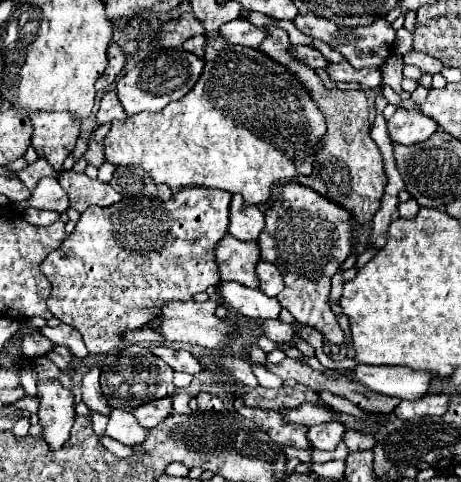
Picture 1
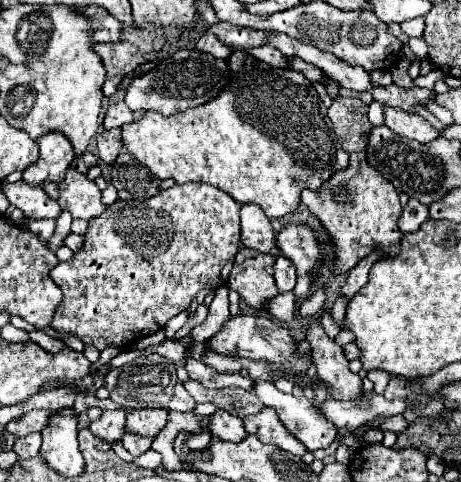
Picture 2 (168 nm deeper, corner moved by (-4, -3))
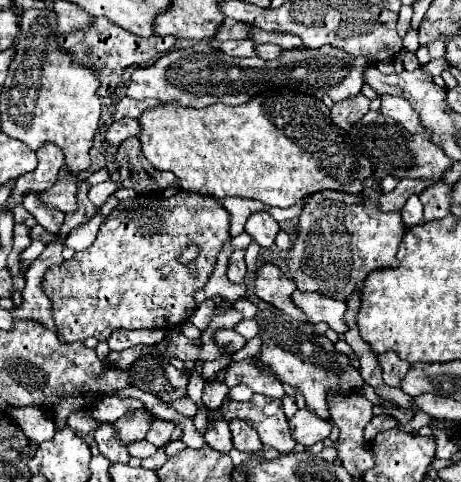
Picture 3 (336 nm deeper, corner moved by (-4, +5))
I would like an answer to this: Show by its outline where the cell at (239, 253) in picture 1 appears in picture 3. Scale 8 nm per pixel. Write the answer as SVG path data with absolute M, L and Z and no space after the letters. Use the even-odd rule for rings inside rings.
M264 264L258 270L256 276L256 286L254 286L254 294L272 304L274 308L282 310L284 314L288 314L292 320L298 322L308 322L308 318L304 318L304 312L292 302L292 292L296 290L296 284L292 280L288 280L278 266L274 264Z

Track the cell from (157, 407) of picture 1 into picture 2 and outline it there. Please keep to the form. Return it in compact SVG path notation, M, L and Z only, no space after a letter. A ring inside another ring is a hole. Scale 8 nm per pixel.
M130 410L126 416L126 428L140 436L156 436L168 422L168 410Z

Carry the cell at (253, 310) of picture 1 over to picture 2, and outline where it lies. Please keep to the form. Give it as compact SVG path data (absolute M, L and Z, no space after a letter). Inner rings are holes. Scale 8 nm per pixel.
M292 292L286 294L278 294L276 298L268 300L268 304L264 304L264 308L270 312L270 316L274 320L280 322L292 322L296 316L296 298Z

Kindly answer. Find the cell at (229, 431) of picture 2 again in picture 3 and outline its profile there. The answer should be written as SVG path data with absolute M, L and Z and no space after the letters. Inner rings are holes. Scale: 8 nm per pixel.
M232 420L230 430L232 430L232 440L234 440L236 450L248 452L248 454L262 452L264 446L258 438L258 432L250 424L244 424L244 420Z

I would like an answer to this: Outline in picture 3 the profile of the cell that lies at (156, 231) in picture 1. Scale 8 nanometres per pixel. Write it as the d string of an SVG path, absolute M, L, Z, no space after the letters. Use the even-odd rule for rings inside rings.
M180 192L180 200L176 194L176 198L168 198L164 206L154 210L118 206L100 226L90 248L76 252L58 268L50 266L42 278L44 294L52 302L56 336L70 344L90 336L108 340L118 328L160 328L166 332L178 328L194 314L194 294L204 288L218 252L230 240L228 228L230 216L212 196ZM190 242L200 246L200 256L192 264L182 266L178 256ZM76 264L82 264L86 274L78 272L76 276Z

